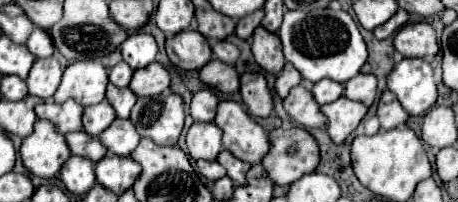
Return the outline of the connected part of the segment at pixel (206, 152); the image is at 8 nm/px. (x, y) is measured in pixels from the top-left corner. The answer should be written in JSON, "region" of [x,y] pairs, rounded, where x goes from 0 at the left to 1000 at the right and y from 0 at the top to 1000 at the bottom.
{"region":[[[421,604],[408,653],[408,723],[413,762],[434,792],[469,792],[474,762],[487,743],[483,713],[483,644],[465,604]]]}

